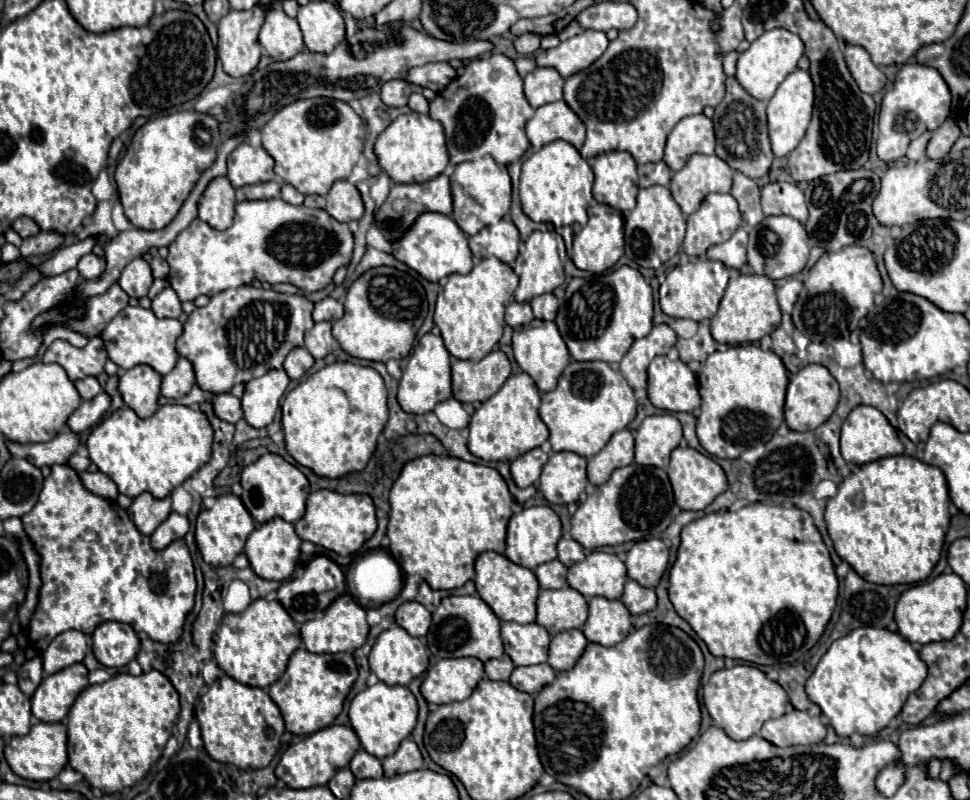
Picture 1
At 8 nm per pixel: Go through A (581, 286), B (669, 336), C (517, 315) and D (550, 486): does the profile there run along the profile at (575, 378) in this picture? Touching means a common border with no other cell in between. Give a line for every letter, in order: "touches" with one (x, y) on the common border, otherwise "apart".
A: touches (592, 360)
B: touches (626, 380)
C: apart
D: touches (571, 451)

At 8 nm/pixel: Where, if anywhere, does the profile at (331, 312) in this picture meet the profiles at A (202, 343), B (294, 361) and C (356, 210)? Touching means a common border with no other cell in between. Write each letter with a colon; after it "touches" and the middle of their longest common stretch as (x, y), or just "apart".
A: touches (311, 314)
B: apart
C: apart

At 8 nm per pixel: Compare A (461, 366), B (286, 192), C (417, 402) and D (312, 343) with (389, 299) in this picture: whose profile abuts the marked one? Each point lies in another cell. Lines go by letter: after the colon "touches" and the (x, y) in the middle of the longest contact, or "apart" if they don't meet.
A: apart
B: apart
C: touches (409, 352)
D: touches (333, 336)

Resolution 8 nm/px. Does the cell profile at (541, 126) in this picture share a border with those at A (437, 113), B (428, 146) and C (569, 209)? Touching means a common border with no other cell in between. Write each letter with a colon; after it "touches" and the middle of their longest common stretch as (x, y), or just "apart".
A: touches (525, 130)
B: apart
C: touches (554, 141)

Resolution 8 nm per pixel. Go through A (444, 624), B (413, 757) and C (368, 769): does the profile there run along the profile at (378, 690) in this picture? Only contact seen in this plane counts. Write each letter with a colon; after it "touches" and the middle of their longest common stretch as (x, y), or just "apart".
A: apart
B: touches (398, 747)
C: touches (370, 753)

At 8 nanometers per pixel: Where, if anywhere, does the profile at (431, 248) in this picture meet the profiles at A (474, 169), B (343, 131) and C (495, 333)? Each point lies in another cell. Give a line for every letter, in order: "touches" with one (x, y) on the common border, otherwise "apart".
A: touches (460, 227)
B: apart
C: touches (459, 273)

